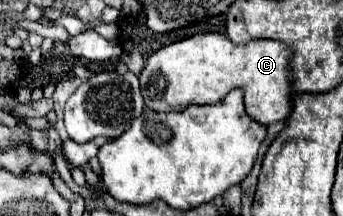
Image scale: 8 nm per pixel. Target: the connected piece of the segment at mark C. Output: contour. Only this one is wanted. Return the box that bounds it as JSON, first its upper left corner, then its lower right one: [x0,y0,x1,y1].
[141,34,291,122]

